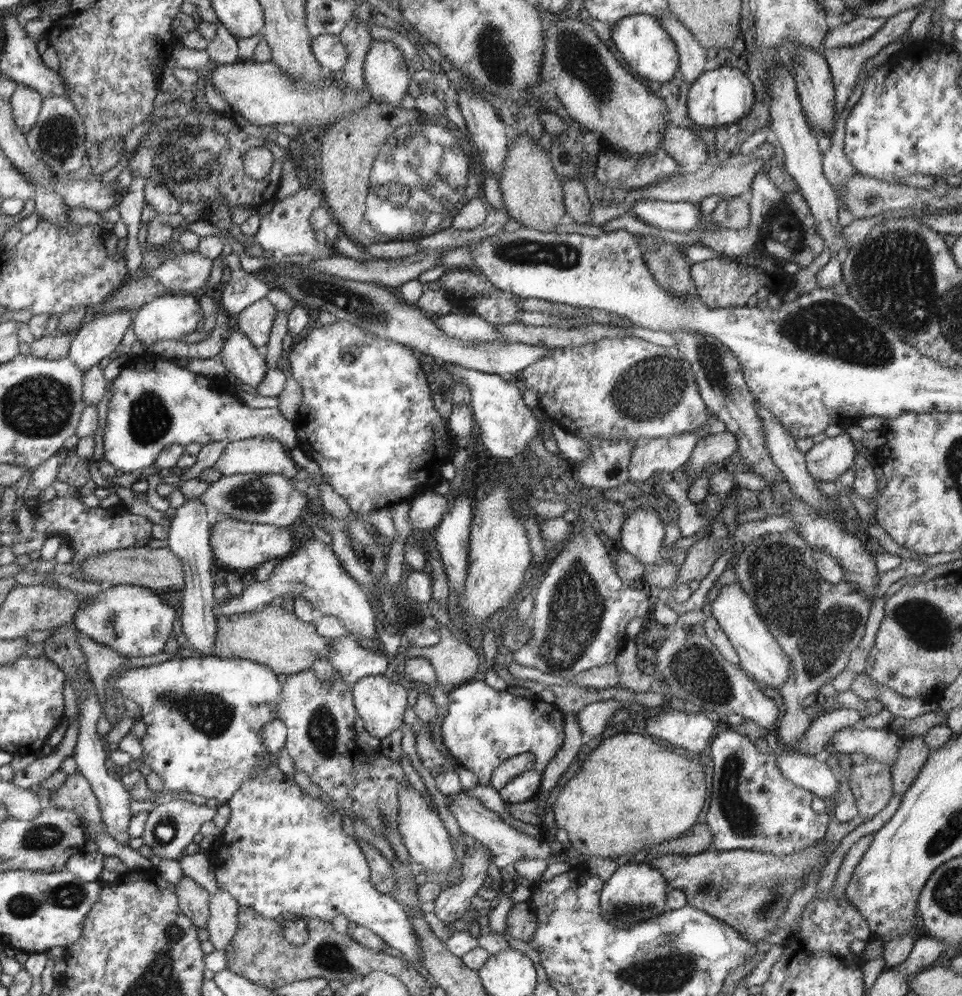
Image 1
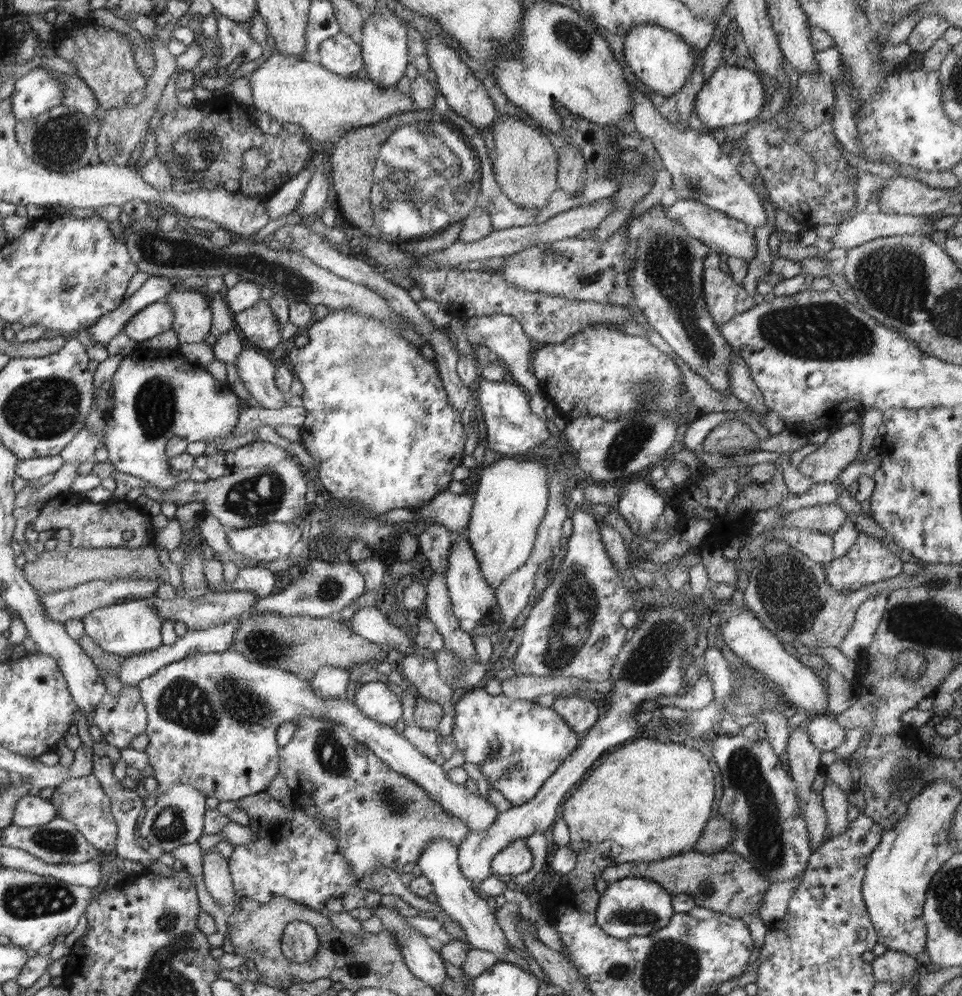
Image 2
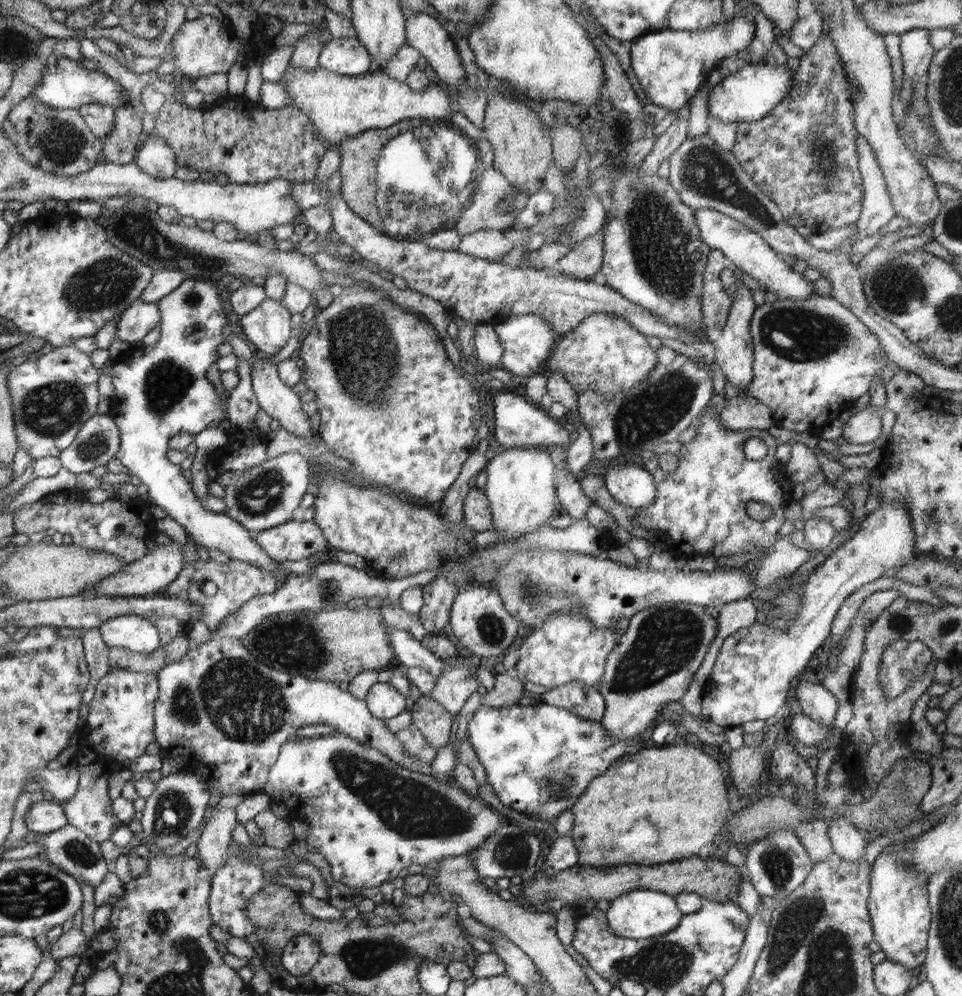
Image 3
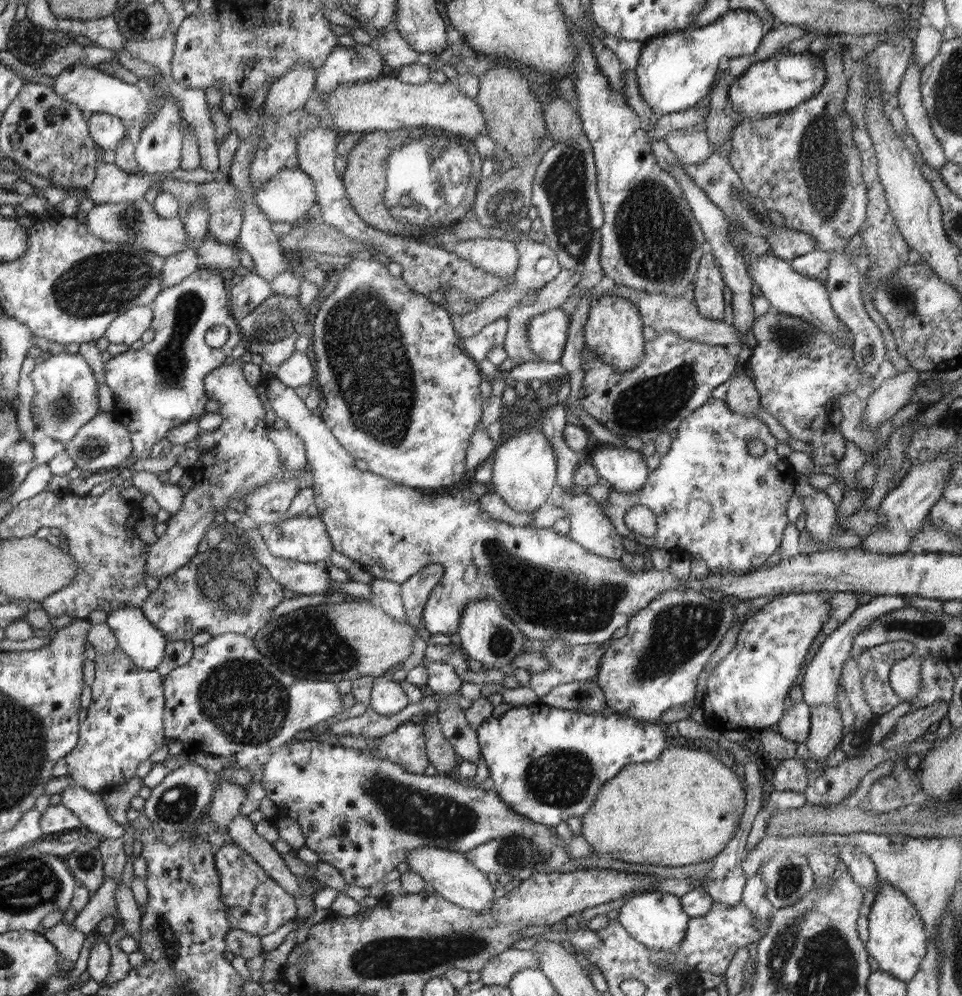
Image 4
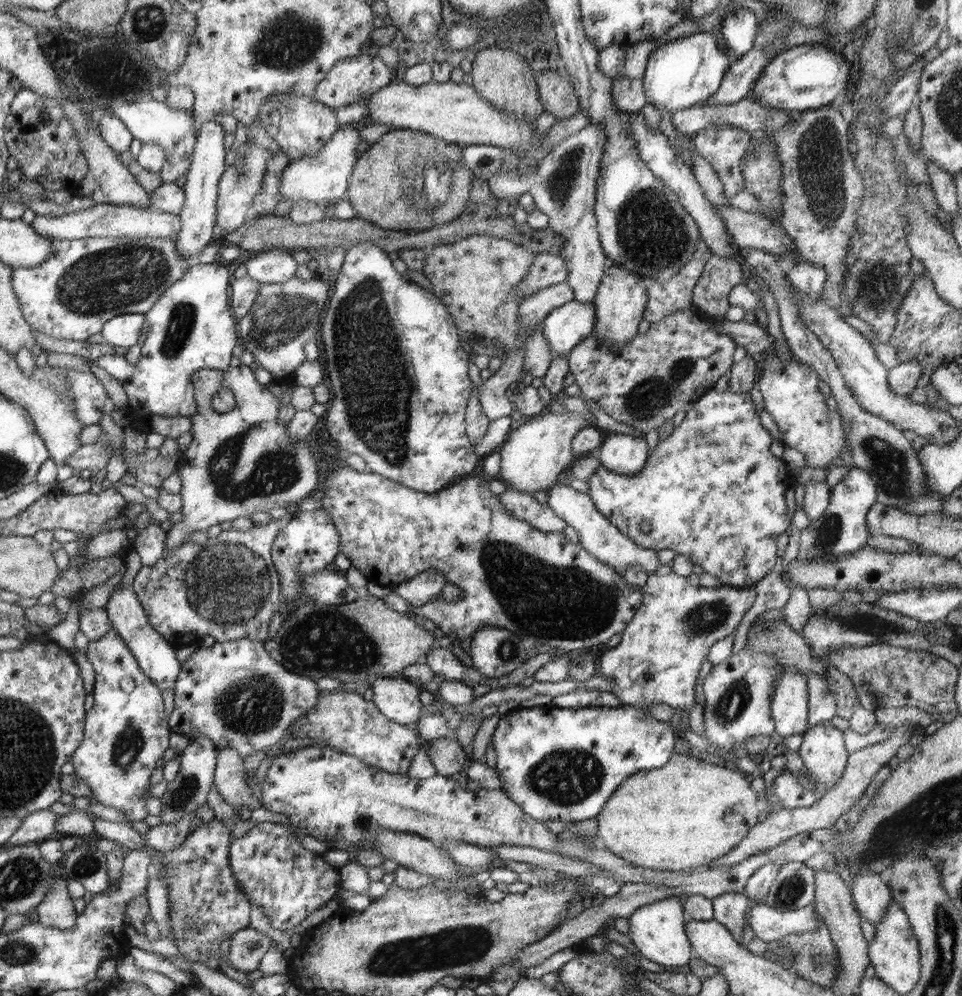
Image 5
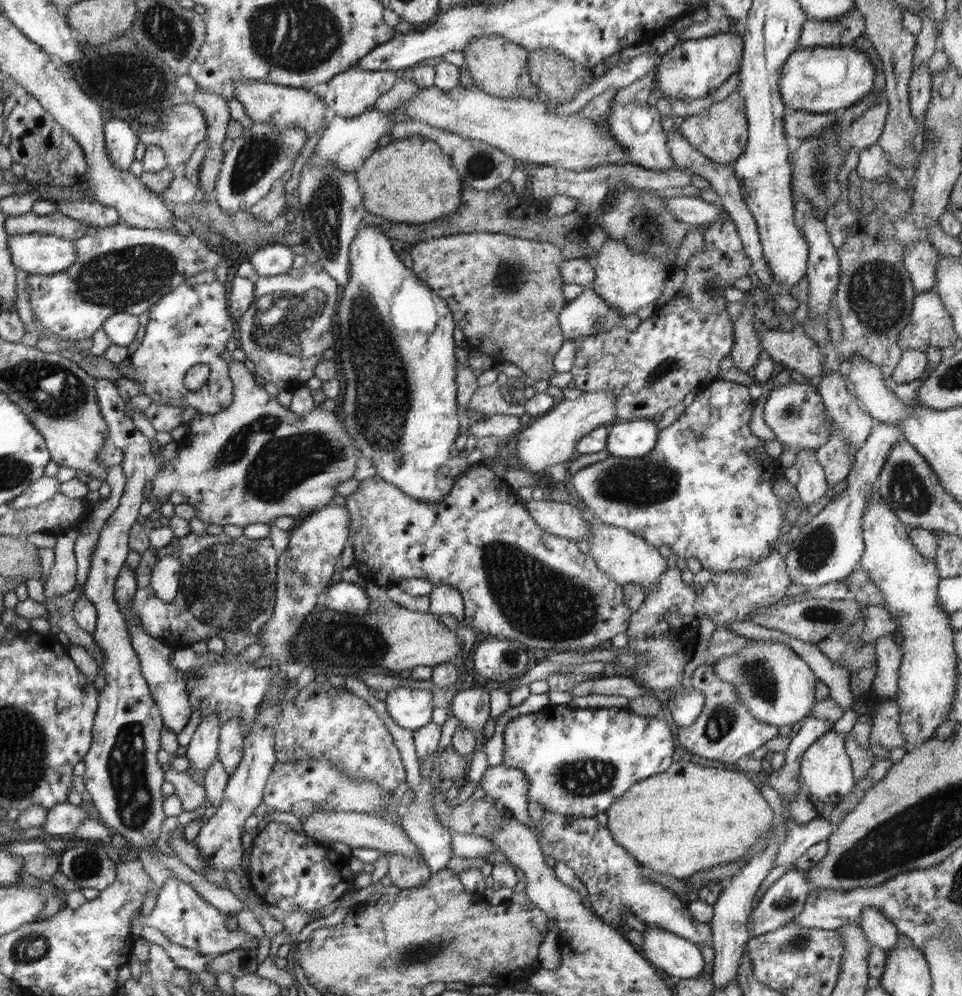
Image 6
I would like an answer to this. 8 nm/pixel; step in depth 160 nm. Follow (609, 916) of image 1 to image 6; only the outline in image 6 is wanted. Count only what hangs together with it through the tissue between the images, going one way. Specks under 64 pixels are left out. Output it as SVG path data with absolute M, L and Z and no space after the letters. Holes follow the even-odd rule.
M647 925L643 935L640 952L668 980L696 978L704 971L702 948L692 942L654 925Z

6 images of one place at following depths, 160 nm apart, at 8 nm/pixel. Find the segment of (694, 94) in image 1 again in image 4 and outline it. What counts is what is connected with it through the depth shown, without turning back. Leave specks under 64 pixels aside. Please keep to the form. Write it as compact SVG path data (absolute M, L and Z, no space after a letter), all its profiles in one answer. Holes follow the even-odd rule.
M806 51L800 54L776 53L773 58L749 66L729 86L728 100L732 108L745 118L757 118L790 110L812 98L824 86L825 74L822 56Z

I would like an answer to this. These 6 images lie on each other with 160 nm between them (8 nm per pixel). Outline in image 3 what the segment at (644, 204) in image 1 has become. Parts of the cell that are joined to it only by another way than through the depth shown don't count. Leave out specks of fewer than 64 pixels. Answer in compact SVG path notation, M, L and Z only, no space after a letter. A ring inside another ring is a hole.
M700 207L695 208L694 216L700 238L711 249L719 251L721 258L732 260L744 275L756 278L766 287L766 291L777 293L778 299L807 299L812 295L818 295L813 291L813 281L806 280L802 274L792 271L780 254L770 248L760 235L746 228L740 221L720 211Z

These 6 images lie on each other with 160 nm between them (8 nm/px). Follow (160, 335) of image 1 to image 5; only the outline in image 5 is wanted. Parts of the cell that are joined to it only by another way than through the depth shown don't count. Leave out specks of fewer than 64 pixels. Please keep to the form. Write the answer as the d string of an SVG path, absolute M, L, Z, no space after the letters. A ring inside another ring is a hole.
M144 313L122 314L106 321L101 333L106 343L130 348L140 340L142 326L144 326Z

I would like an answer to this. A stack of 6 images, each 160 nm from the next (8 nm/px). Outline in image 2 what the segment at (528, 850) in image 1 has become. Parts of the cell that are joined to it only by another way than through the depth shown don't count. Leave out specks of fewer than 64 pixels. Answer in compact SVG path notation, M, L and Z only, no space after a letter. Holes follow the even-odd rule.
M238 651L196 653L160 668L152 676L138 682L137 686L141 689L149 715L148 729L145 733L150 740L144 754L148 757L150 768L154 770L153 776L159 784L155 791L148 793L144 798L143 807L146 809L154 806L155 800L163 792L177 784L191 786L200 790L207 798L218 798L219 802L237 801L242 797L265 791L280 769L281 746L277 742L278 728L286 721L294 722L308 715L343 724L357 742L365 745L385 763L389 763L392 770L406 775L406 778L421 786L422 790L428 791L430 797L441 803L450 814L461 818L466 826L469 826L469 832L489 829L497 820L499 812L489 799L468 791L464 785L454 783L442 769L441 764L418 751L403 733L368 718L353 699L321 698L308 679L302 679L292 671L254 662Z

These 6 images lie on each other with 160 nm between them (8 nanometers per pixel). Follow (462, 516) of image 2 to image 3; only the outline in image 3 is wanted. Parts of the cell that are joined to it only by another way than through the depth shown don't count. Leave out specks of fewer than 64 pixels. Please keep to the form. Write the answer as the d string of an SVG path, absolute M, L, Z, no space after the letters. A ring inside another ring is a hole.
M477 488L471 489L464 500L464 527L470 528L476 534L494 529L491 512L486 494Z

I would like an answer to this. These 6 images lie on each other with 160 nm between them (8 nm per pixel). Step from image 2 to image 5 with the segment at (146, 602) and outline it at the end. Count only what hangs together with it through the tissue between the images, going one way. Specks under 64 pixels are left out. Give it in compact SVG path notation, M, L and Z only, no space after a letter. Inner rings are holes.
M116 587L104 610L109 617L111 628L125 639L141 669L163 690L173 689L182 670L182 664L176 659L177 648L149 622L149 616L145 608L142 607L137 592L132 588Z

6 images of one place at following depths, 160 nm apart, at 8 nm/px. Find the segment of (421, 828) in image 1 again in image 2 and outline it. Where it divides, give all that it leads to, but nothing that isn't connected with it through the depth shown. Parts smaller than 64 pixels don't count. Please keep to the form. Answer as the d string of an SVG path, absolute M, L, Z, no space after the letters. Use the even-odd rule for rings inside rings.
M434 839L425 846L424 853L416 863L421 868L422 875L433 883L433 894L437 898L437 903L450 917L460 923L471 947L492 952L498 958L502 958L502 962L506 962L504 956L514 952L514 948L510 946L504 932L500 929L496 915L490 911L486 903L487 900L480 897L471 882L462 874L457 846L448 839Z

